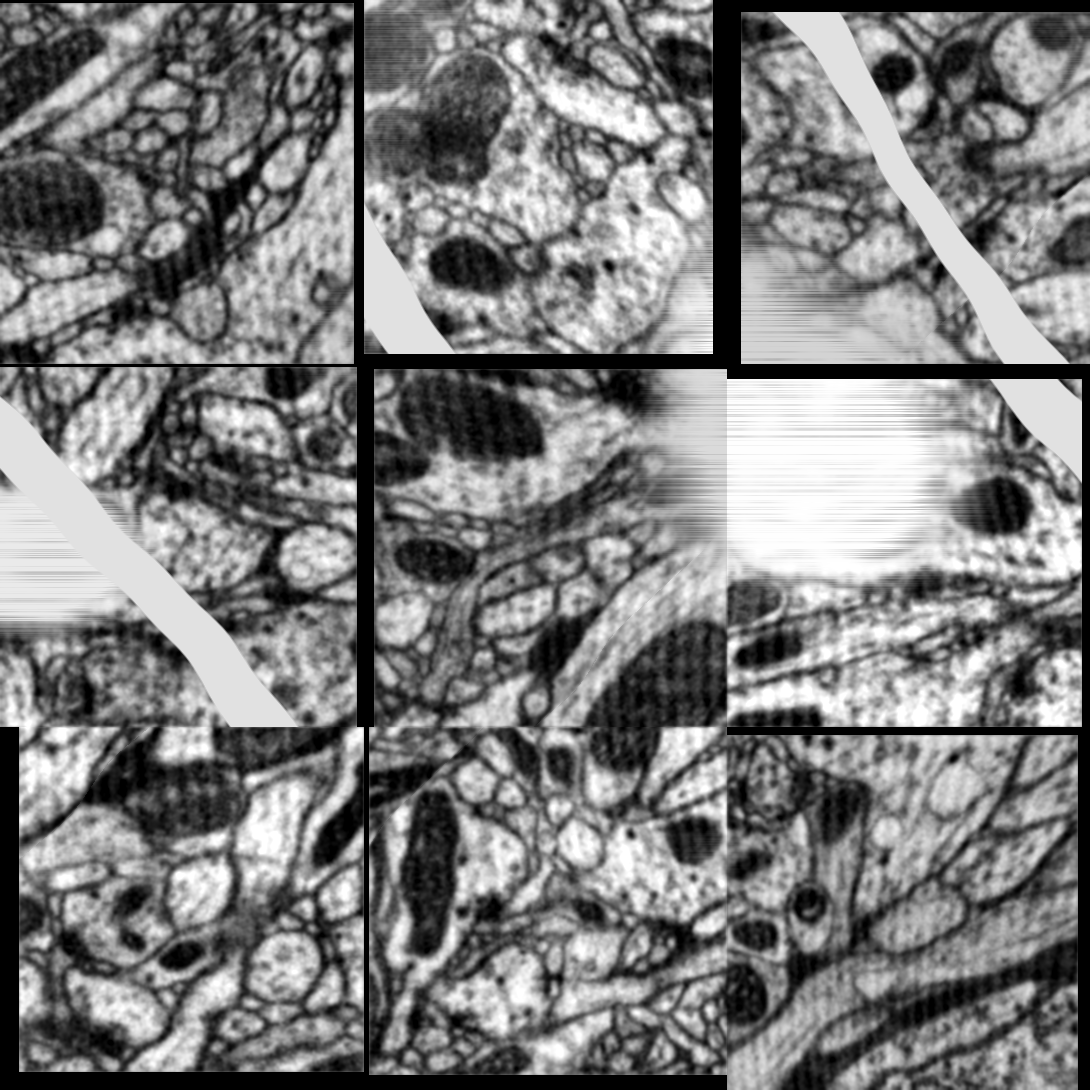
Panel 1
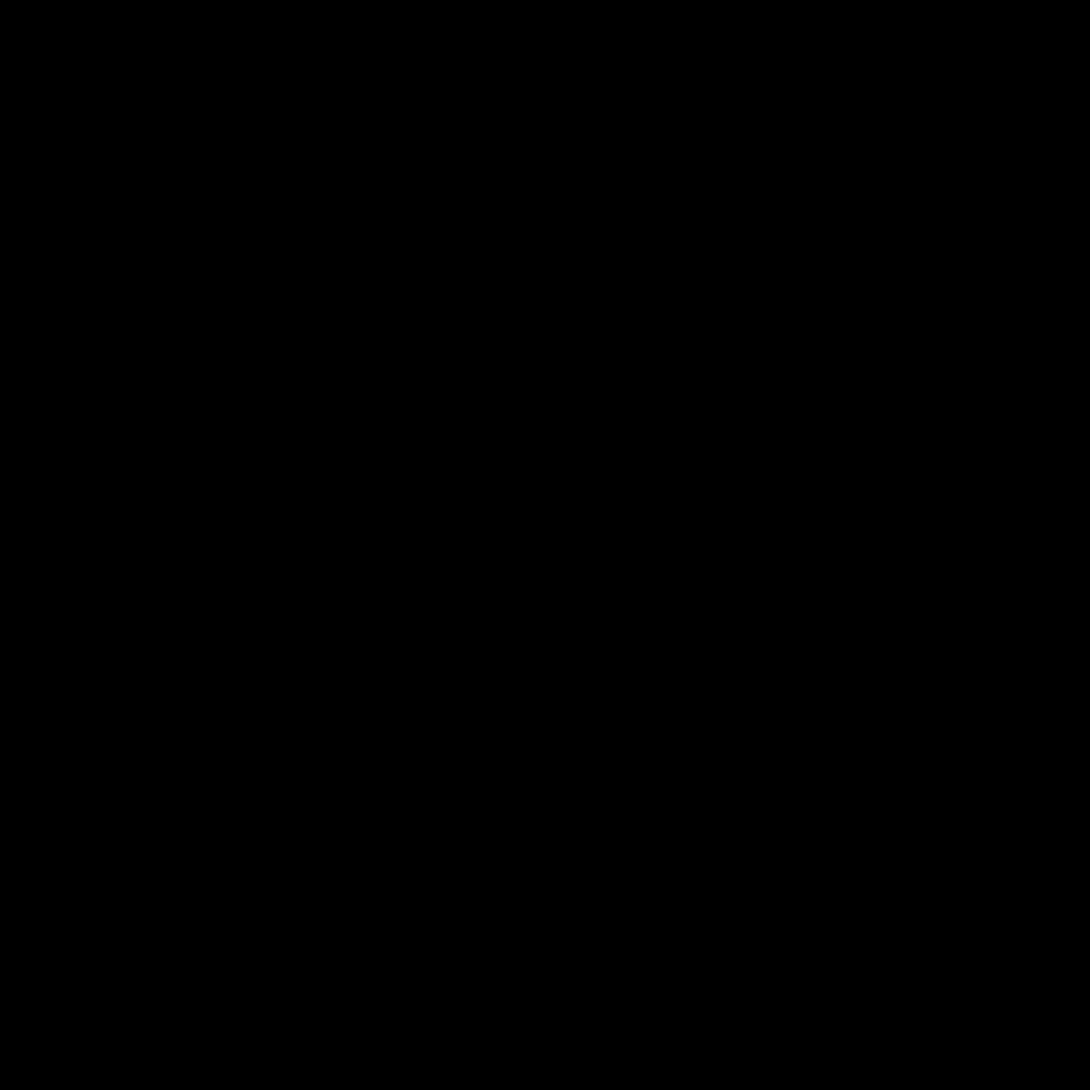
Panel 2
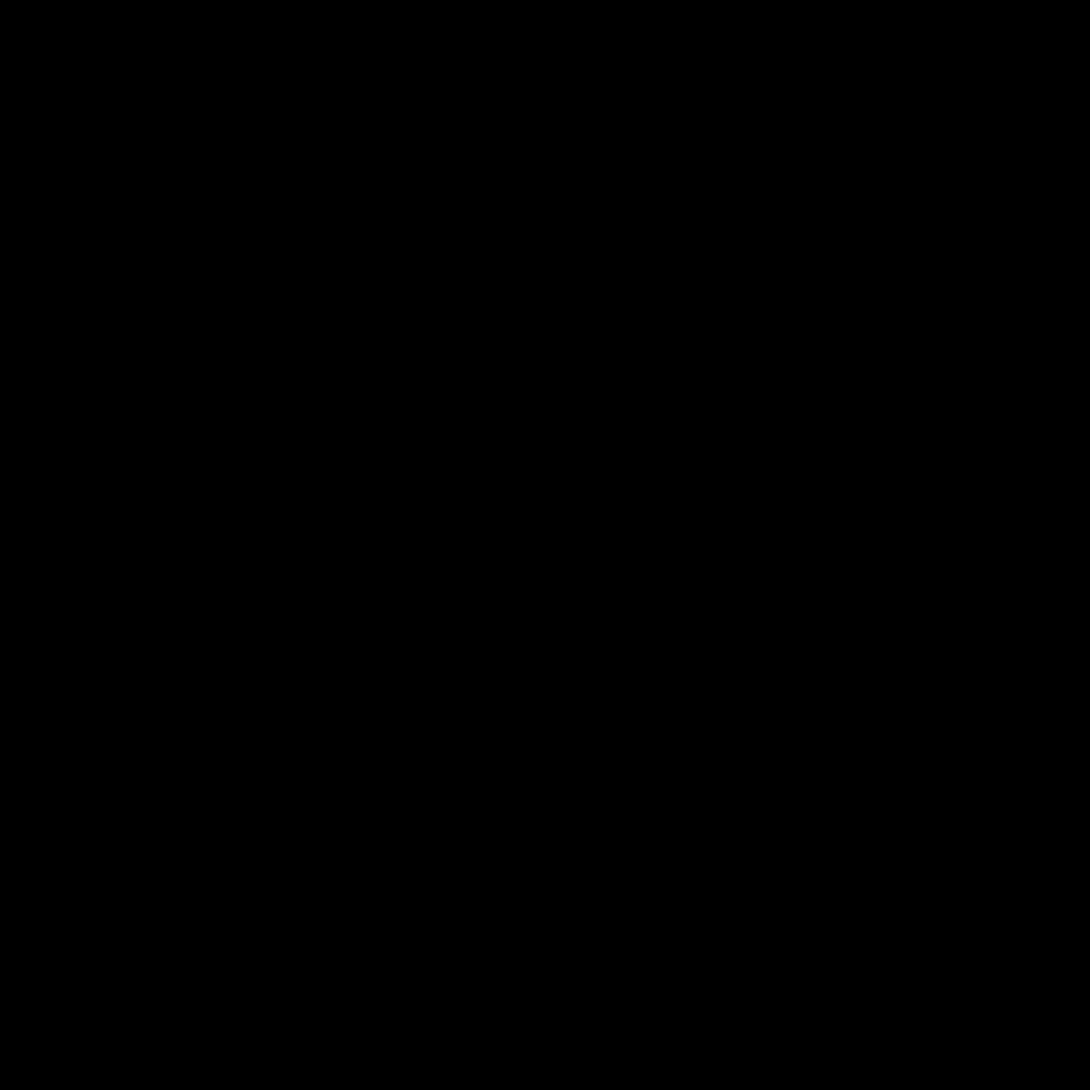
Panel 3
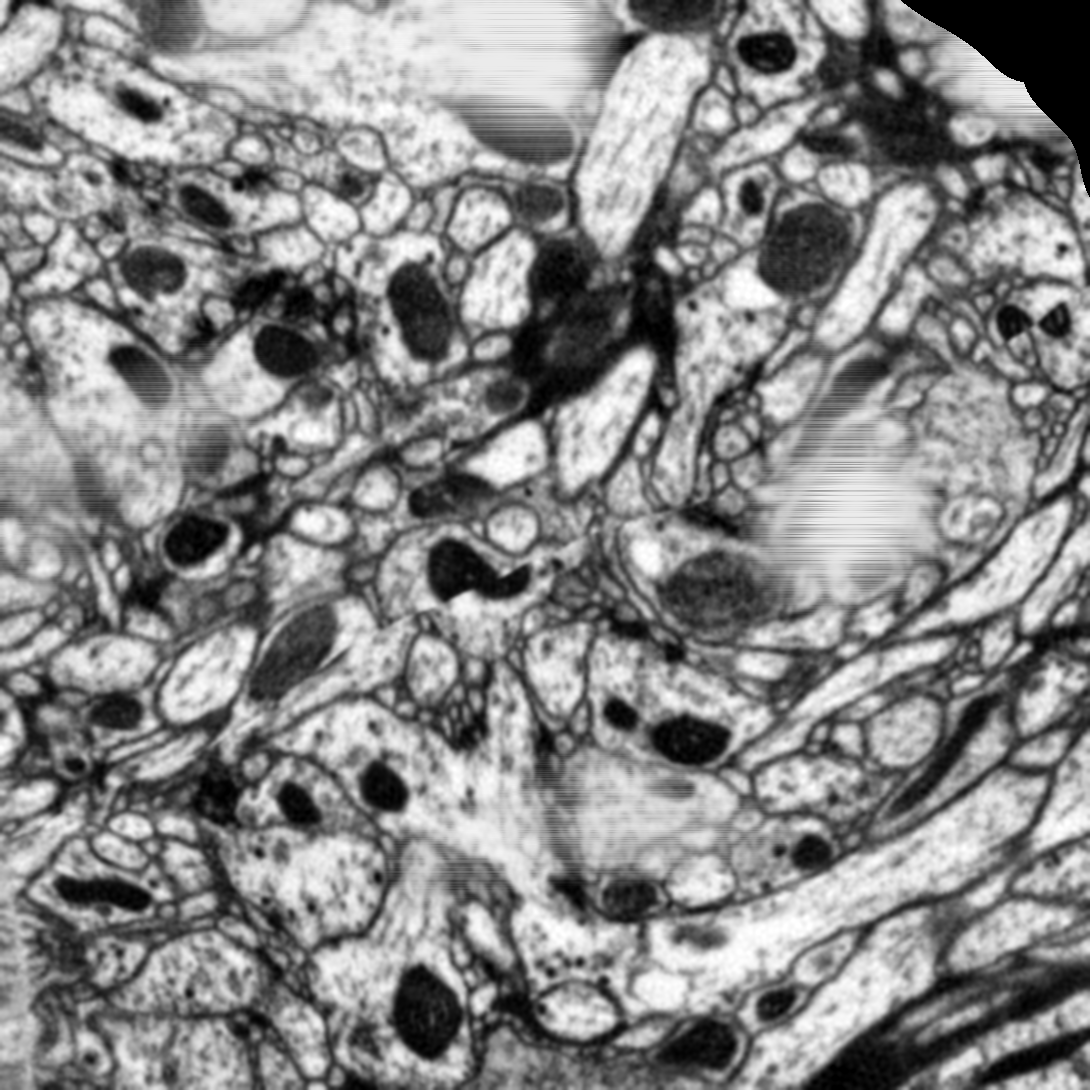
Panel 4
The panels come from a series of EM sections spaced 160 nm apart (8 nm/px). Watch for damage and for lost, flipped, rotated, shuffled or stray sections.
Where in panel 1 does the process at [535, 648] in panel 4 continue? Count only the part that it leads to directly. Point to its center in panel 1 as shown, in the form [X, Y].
[285, 965]

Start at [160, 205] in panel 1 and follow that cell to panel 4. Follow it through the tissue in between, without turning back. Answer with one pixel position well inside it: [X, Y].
[819, 631]

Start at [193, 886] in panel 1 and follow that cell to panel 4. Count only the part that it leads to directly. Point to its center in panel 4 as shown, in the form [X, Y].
[514, 530]

